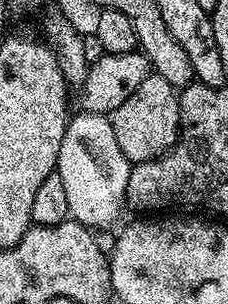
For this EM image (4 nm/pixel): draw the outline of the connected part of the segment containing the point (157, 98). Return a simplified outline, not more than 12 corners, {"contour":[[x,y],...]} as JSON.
{"contour":[[149,74],[111,112],[130,164],[160,159],[181,129],[178,88]]}

